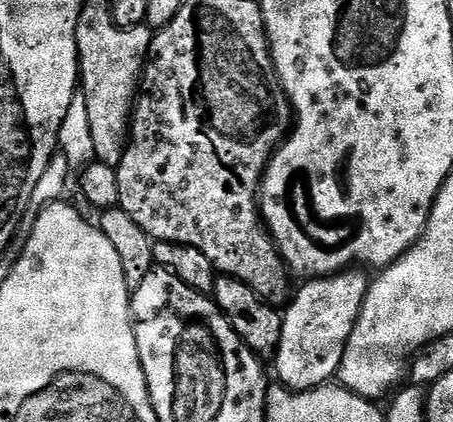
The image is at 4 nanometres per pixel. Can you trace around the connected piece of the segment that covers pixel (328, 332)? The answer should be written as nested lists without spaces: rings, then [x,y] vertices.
[[[350,268],[340,274],[331,274],[328,278],[315,278],[304,283],[301,291],[292,295],[291,301],[284,307],[281,323],[283,332],[279,340],[279,348],[275,355],[277,361],[277,378],[280,385],[289,390],[313,390],[317,386],[332,383],[338,377],[343,352],[347,348],[347,340],[351,340],[351,332],[361,315],[365,297],[369,291],[370,275],[364,269]]]

